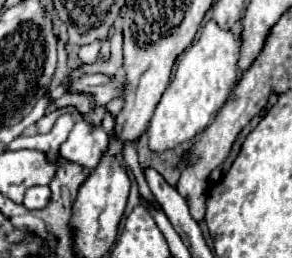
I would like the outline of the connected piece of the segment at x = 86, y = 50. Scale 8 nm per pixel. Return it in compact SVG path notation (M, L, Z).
M95 41L91 44L81 47L79 58L86 64L93 64L98 60L101 48L101 41Z

